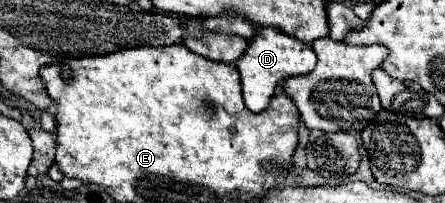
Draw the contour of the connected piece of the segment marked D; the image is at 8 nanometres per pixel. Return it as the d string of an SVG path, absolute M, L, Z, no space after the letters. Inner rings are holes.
M261 28L249 42L247 52L235 62L235 66L241 74L245 106L251 112L263 112L269 106L269 100L271 100L279 80L283 80L287 76L309 74L315 68L315 64L317 64L317 56L309 44L303 44L301 40L287 36L275 28Z

